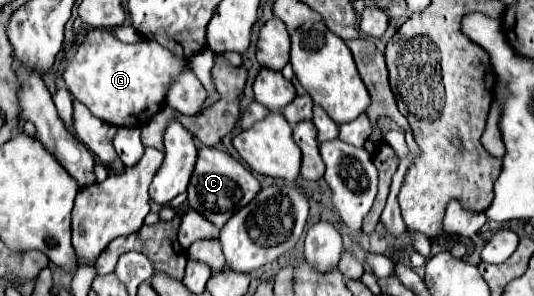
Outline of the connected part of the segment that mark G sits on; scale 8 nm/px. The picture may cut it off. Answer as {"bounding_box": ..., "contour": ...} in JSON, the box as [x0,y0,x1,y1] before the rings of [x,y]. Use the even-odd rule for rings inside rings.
{"bounding_box":[62,29,180,127],"contour":[[[106,29],[86,31],[84,41],[76,45],[74,55],[62,71],[62,79],[74,99],[84,103],[92,115],[116,127],[140,127],[146,113],[150,121],[164,107],[168,83],[180,71],[180,63],[172,59],[170,51],[146,39],[130,45],[122,43]]]}

